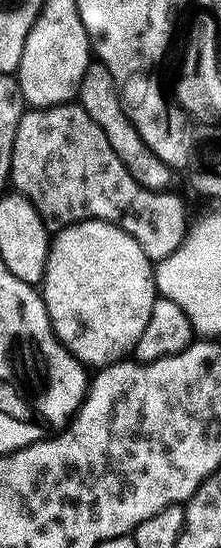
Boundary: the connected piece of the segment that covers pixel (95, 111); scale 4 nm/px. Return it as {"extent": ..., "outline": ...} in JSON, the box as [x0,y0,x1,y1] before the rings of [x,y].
{"extent":[77,60,174,190],"outline":[[[96,60],[90,61],[87,72],[83,72],[77,98],[79,105],[87,112],[87,116],[91,116],[91,120],[95,120],[99,128],[103,128],[103,136],[107,136],[107,144],[111,144],[115,156],[123,160],[123,168],[127,168],[127,172],[131,172],[131,176],[135,176],[139,184],[152,190],[172,187],[174,167],[163,164],[163,160],[159,160],[159,156],[155,156],[155,152],[151,152],[151,148],[143,144],[143,136],[139,136],[135,124],[131,124],[127,112],[121,107],[121,97],[117,91],[115,76],[107,72],[103,63]]]}

